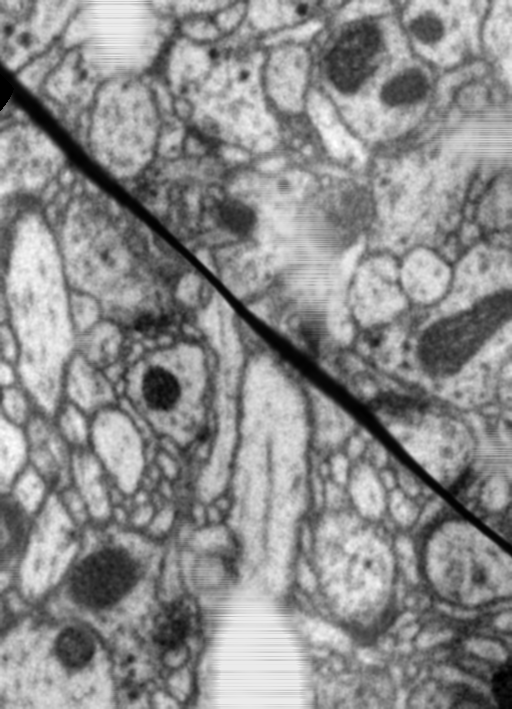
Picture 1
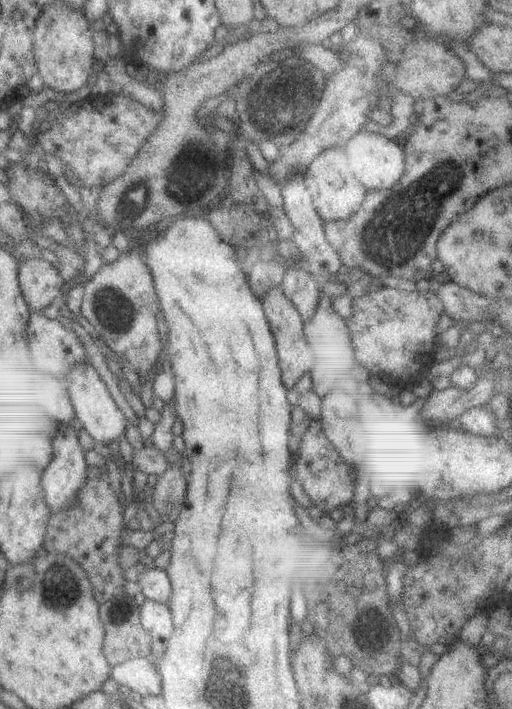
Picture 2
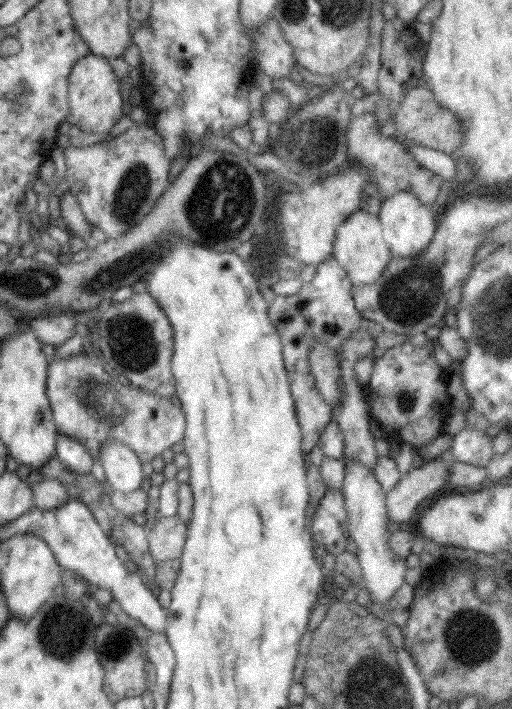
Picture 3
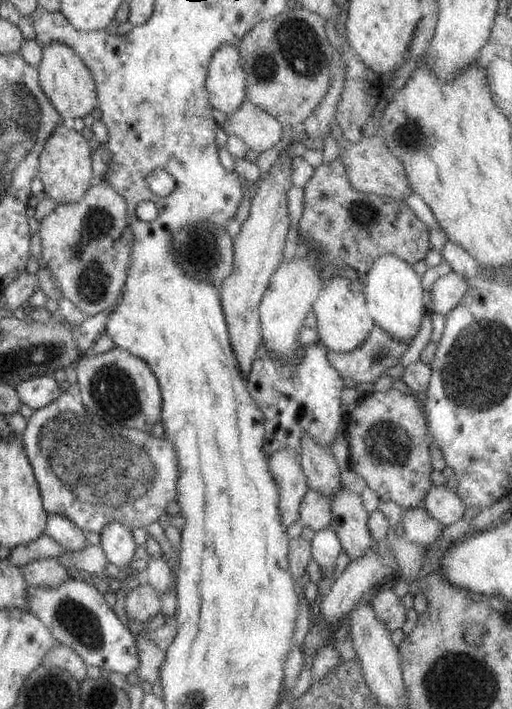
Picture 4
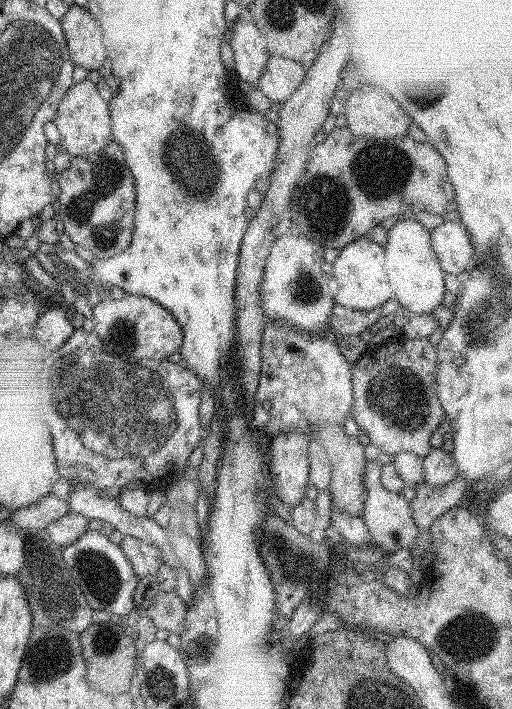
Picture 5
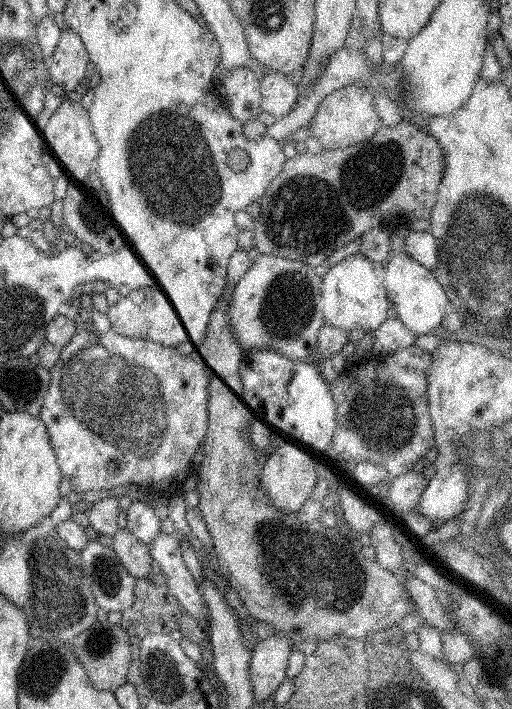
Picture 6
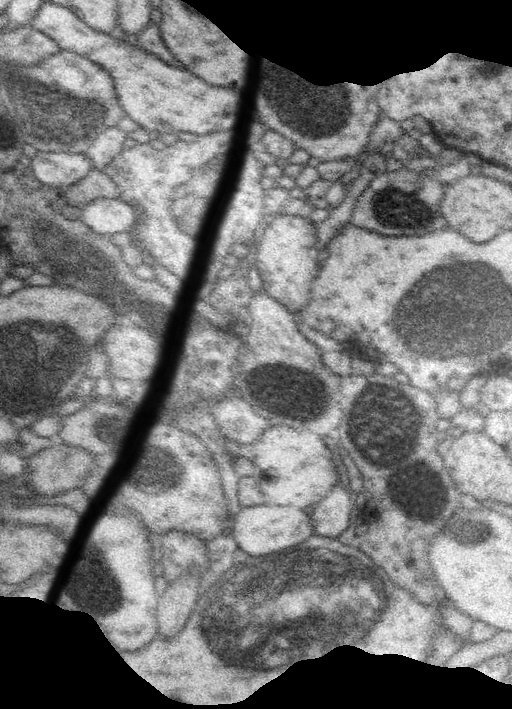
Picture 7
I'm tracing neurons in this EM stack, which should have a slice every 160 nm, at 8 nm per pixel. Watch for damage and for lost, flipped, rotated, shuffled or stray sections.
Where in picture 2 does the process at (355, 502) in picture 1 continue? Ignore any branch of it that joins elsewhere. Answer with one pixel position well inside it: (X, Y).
(338, 414)

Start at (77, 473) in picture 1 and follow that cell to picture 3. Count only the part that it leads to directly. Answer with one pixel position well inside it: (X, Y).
(72, 532)

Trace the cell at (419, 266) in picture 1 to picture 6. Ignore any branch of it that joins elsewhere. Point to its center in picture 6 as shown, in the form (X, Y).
(417, 298)

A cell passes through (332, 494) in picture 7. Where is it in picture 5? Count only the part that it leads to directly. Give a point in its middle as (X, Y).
(451, 242)

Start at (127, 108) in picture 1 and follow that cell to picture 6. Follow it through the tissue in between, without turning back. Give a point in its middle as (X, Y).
(69, 151)

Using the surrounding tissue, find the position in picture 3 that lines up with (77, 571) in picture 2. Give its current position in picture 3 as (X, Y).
(81, 605)

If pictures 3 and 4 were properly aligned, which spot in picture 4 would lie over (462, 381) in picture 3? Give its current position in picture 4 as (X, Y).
(446, 429)

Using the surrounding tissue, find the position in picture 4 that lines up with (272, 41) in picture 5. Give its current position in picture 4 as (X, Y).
(247, 94)

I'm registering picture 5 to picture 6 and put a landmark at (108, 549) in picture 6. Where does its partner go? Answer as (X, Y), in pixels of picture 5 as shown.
(103, 554)

